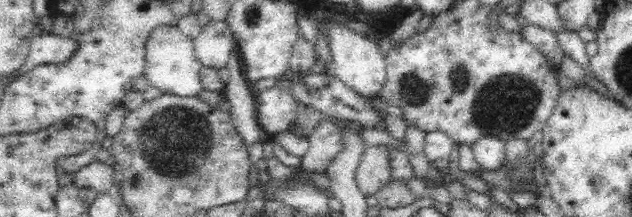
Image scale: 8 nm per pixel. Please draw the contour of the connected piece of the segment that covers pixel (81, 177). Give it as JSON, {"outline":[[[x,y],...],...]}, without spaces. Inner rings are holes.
{"outline":[[[94,160],[77,170],[72,182],[79,189],[92,189],[99,194],[113,192],[113,170],[109,163]]]}

